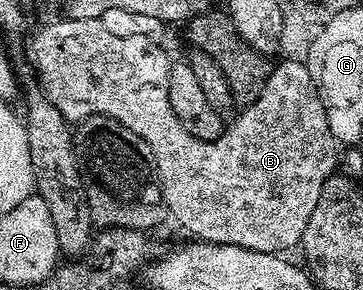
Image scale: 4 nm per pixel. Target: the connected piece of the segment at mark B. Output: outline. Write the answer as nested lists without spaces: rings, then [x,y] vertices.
[[[60,18],[53,20],[50,24],[45,24],[29,40],[29,56],[33,59],[32,71],[35,73],[47,99],[52,102],[63,114],[63,118],[70,122],[80,122],[86,120],[88,116],[110,116],[115,118],[127,130],[139,134],[151,146],[153,160],[161,160],[161,170],[157,173],[157,179],[161,181],[163,193],[163,203],[170,217],[174,216],[187,231],[190,237],[206,244],[230,244],[239,246],[247,250],[256,252],[271,252],[274,254],[288,253],[288,248],[296,249],[303,238],[303,230],[307,230],[307,218],[311,218],[311,210],[315,210],[315,202],[319,202],[319,194],[323,194],[323,182],[327,182],[329,176],[334,175],[339,168],[339,145],[331,134],[331,126],[327,126],[327,114],[323,102],[319,98],[319,90],[309,73],[308,63],[297,60],[285,60],[281,65],[274,67],[270,71],[267,82],[263,86],[263,94],[255,102],[244,105],[241,112],[232,121],[228,121],[227,127],[217,140],[200,140],[187,130],[183,130],[183,122],[175,118],[175,110],[171,110],[171,98],[167,90],[167,78],[169,77],[169,66],[171,56],[168,56],[160,47],[156,40],[148,40],[146,36],[136,36],[135,38],[119,38],[119,34],[111,34],[108,30],[103,30],[100,20],[71,20]]]

